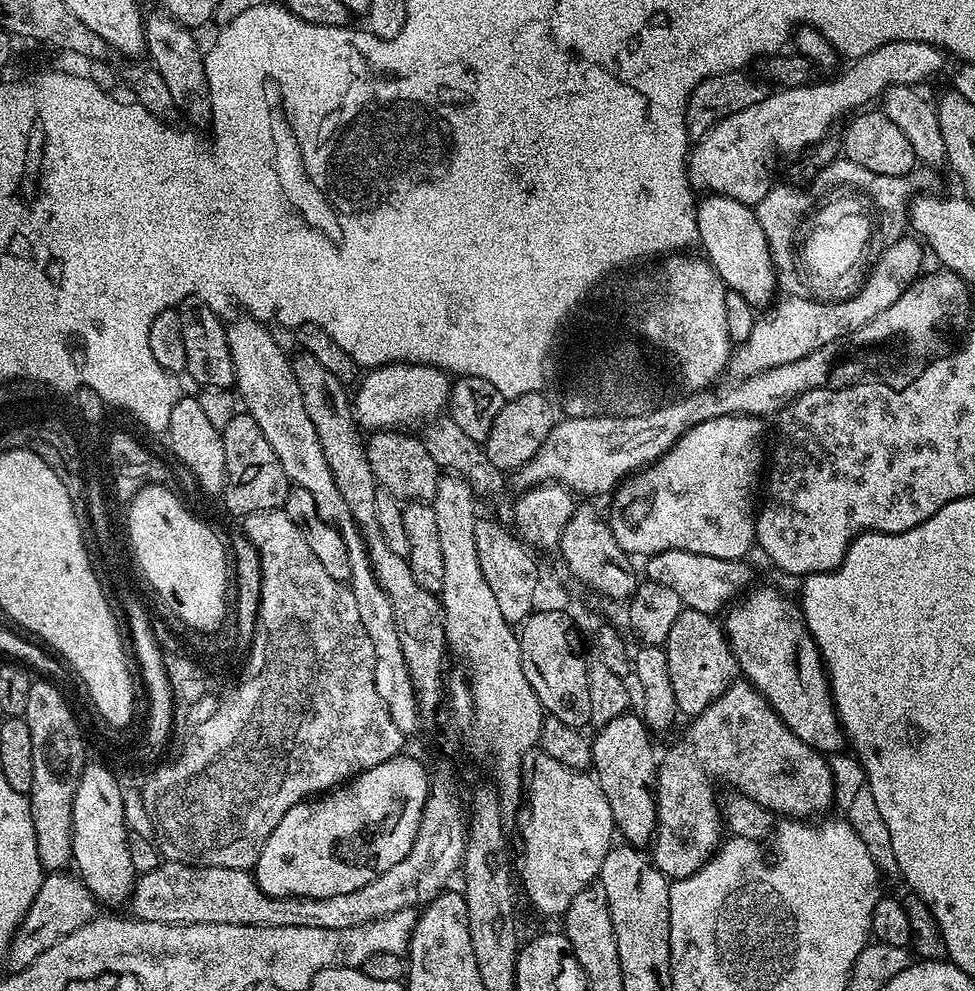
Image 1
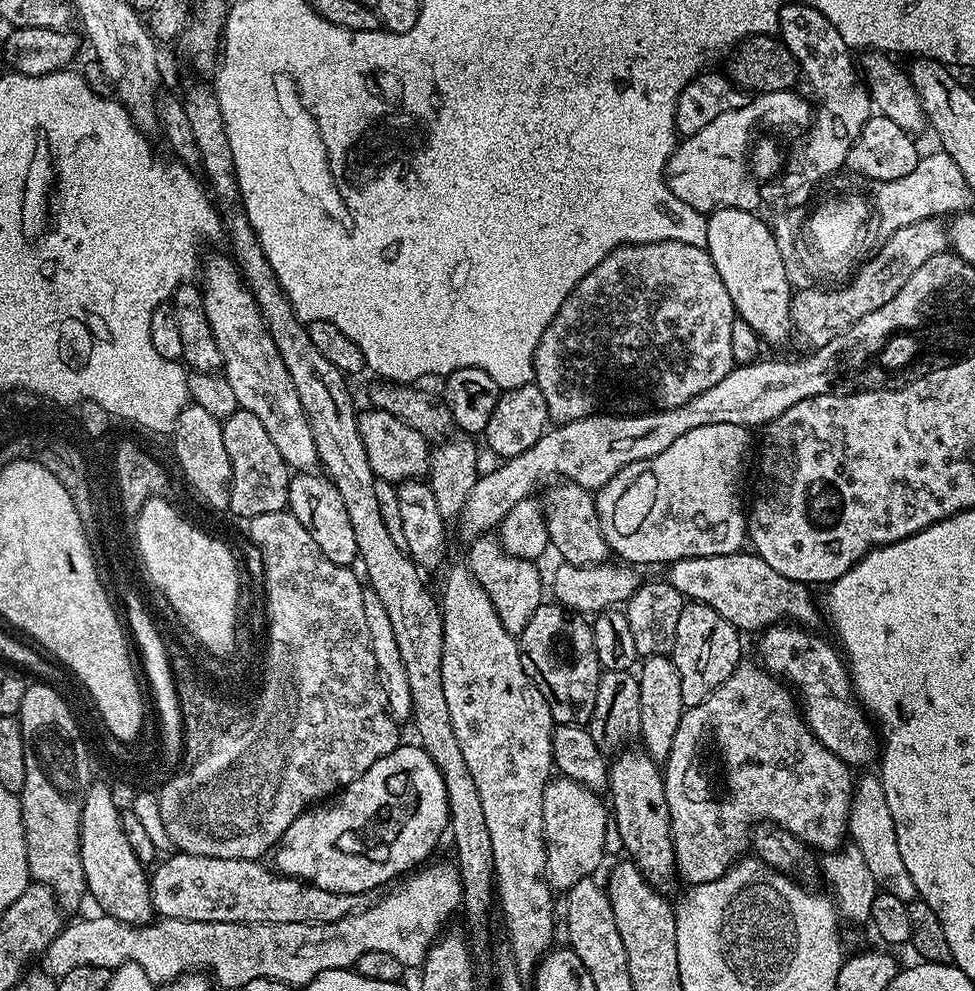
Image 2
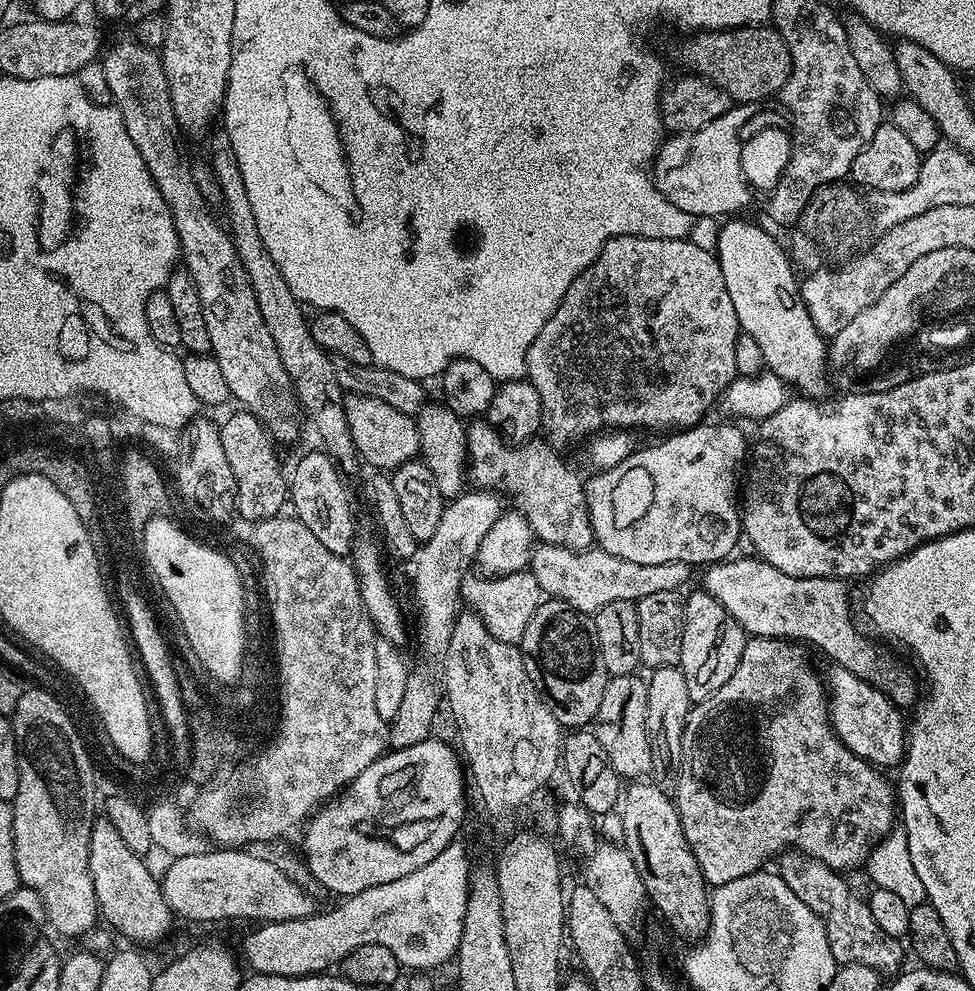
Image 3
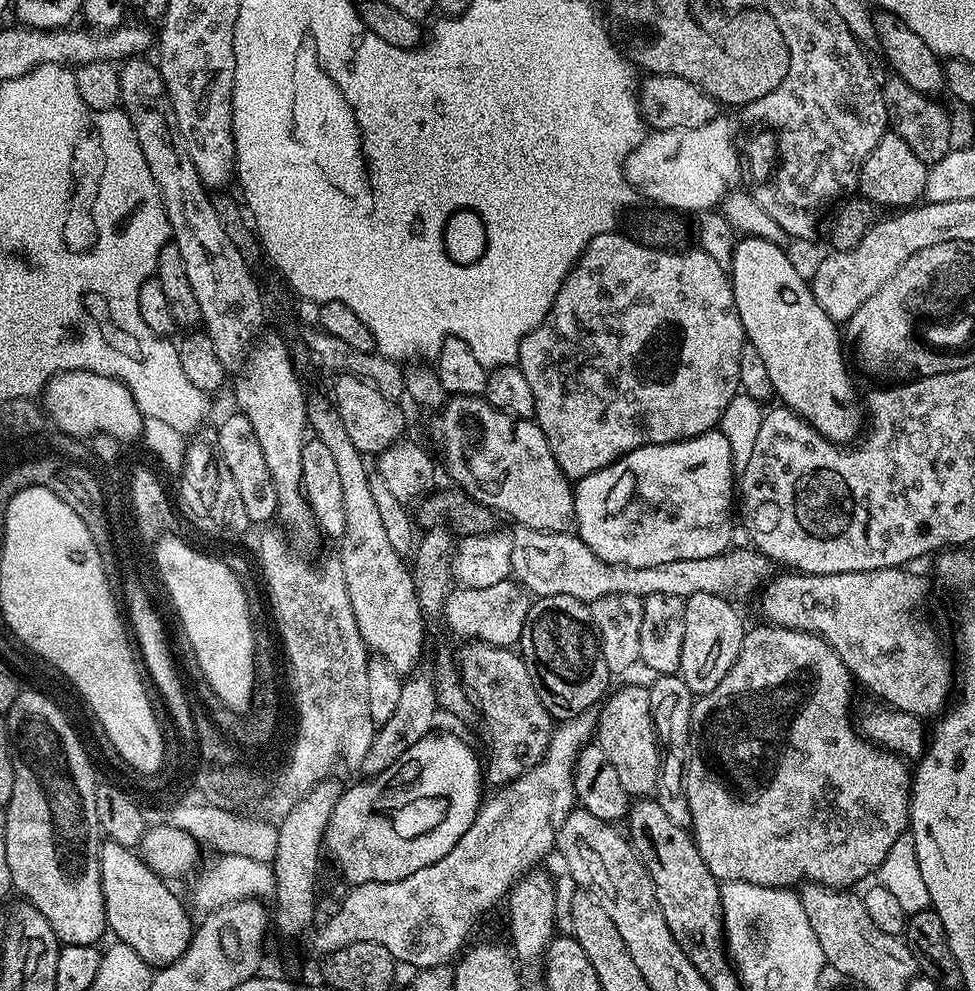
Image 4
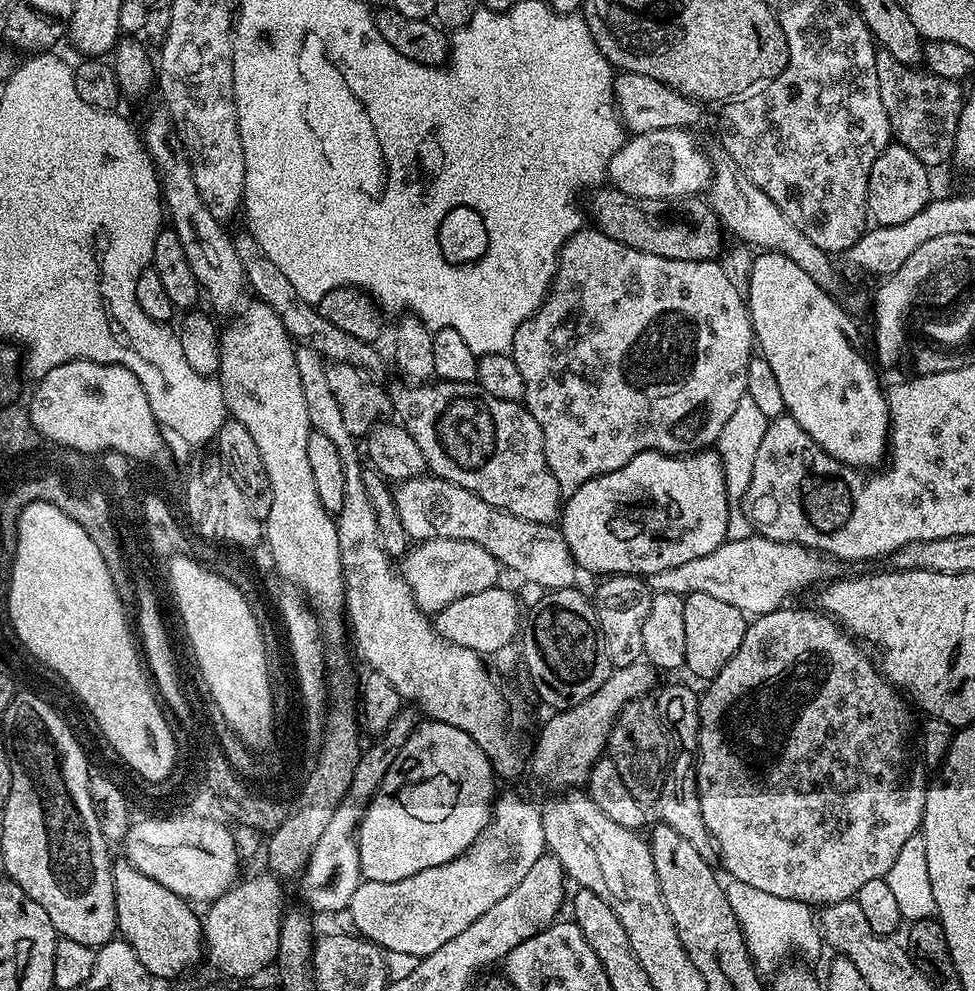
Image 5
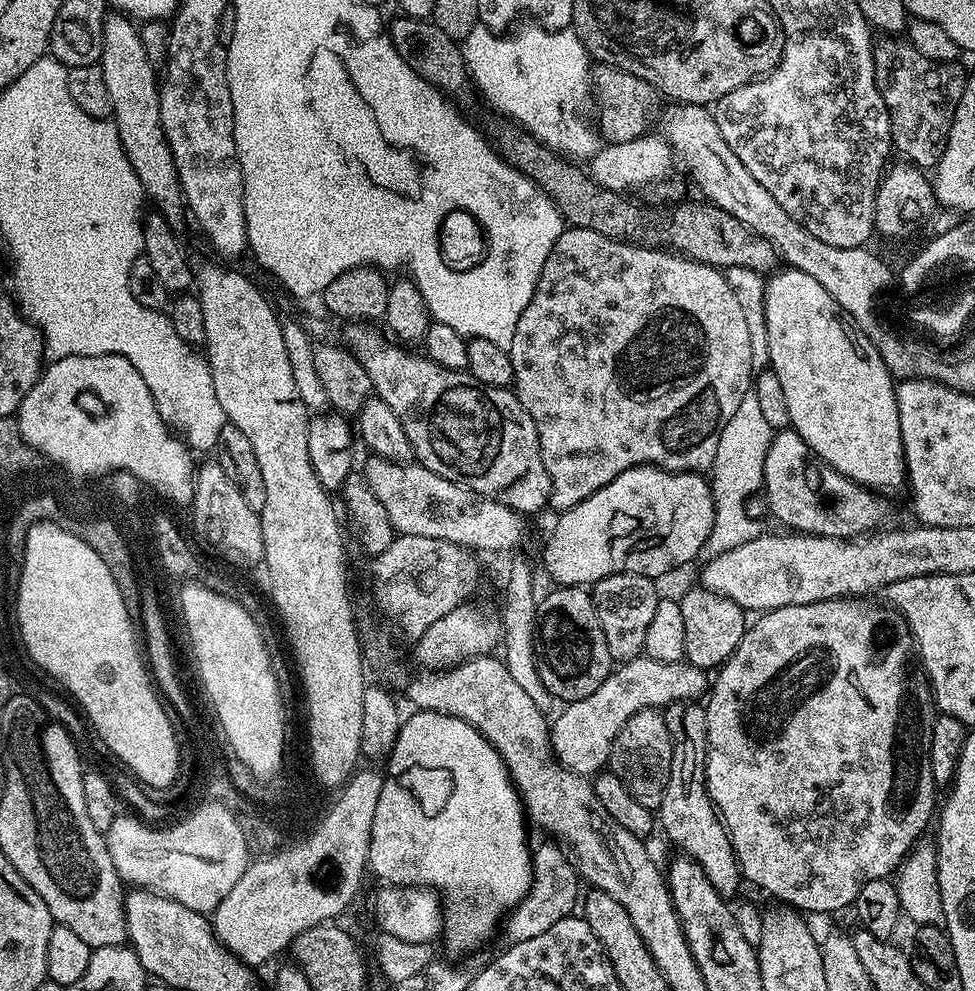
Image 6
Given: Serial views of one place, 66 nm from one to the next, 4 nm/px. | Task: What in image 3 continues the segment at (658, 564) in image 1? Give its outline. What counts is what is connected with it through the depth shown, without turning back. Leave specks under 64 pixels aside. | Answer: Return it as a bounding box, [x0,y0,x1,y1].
[702,555,917,709]

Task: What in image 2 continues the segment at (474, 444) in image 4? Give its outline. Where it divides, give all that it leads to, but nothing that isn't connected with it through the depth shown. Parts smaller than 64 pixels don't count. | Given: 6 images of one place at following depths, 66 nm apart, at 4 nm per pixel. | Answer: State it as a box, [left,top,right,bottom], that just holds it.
[542,482,610,566]

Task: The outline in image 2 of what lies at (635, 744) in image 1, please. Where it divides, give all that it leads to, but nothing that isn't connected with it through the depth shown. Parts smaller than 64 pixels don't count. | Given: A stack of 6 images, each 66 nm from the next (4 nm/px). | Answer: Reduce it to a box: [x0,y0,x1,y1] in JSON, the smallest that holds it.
[606,751,677,889]

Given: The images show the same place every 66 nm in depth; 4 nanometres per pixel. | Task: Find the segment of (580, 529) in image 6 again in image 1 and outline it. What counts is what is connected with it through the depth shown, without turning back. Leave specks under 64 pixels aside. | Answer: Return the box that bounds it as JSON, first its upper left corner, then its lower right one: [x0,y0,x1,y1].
[610,416,766,560]

